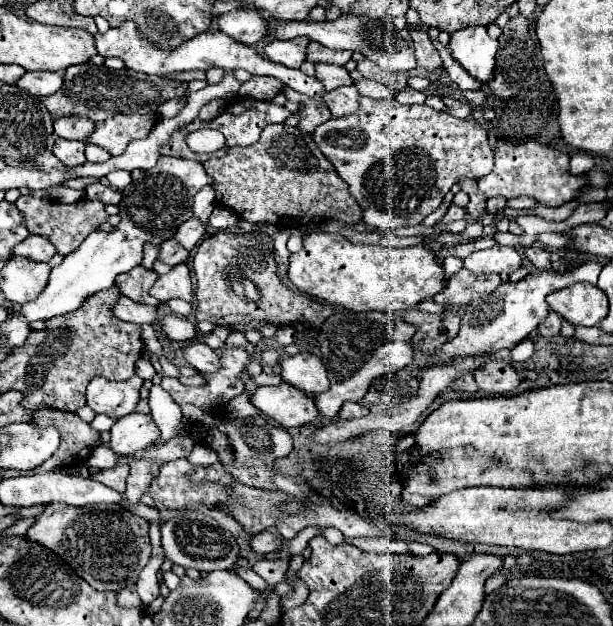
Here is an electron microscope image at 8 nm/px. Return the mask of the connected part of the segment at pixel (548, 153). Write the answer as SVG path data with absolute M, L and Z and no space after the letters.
M498 141L496 145L496 159L494 159L494 169L486 177L478 179L480 191L486 193L486 197L520 197L528 195L534 197L538 203L546 207L560 207L566 201L574 199L580 189L586 185L584 175L570 175L568 173L568 153L560 153L552 147L544 147L536 141L512 145L508 141Z

